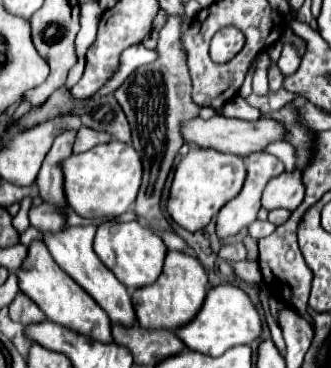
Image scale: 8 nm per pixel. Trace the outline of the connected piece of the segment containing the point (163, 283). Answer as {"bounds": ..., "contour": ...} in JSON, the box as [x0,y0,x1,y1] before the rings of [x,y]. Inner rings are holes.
{"bounds":[131,251,207,329],"contour":[[[167,251],[165,265],[155,283],[139,287],[131,293],[135,319],[143,329],[177,329],[191,321],[201,309],[207,293],[207,273],[197,257],[185,255],[181,251]]]}

